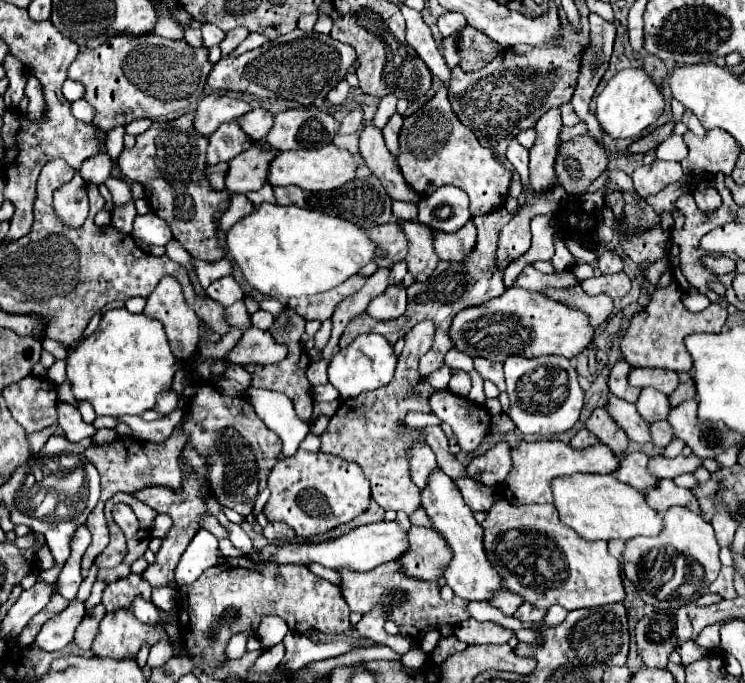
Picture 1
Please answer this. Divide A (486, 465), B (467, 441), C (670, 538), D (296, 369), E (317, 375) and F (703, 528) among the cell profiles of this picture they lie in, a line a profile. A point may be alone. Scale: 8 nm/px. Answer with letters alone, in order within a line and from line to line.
A
B
C F
D
E

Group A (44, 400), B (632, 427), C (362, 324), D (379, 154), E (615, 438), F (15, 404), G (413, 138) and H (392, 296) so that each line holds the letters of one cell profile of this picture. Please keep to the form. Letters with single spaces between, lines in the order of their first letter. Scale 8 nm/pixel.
A F
B
C
D
E
G
H

